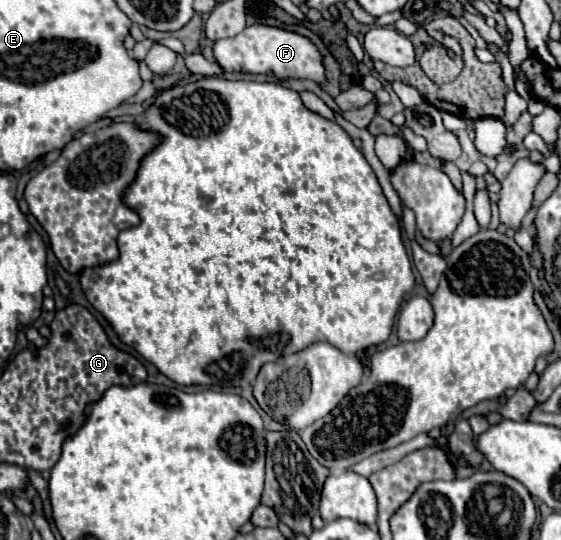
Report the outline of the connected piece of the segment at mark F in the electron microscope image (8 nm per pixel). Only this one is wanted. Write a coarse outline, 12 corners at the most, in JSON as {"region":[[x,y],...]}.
{"region":[[250,25],[218,39],[226,71],[324,83],[322,55],[306,37]]}

